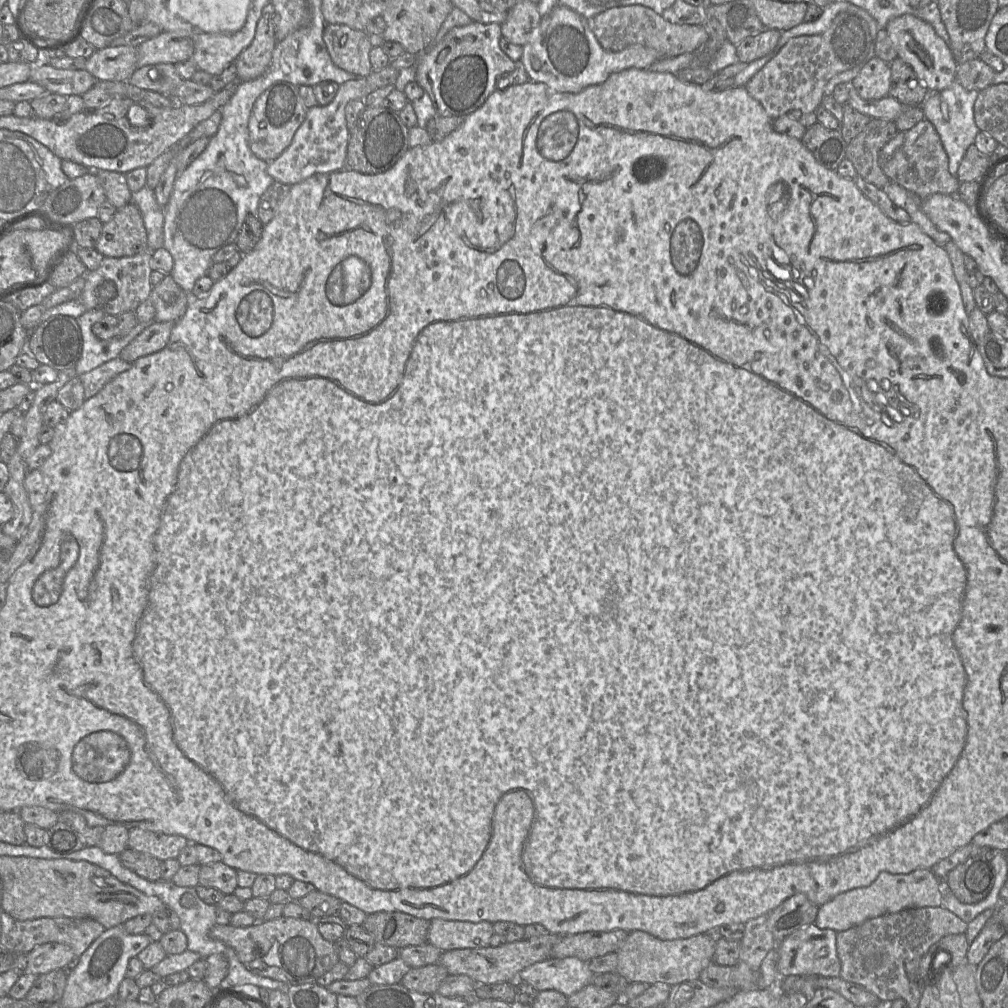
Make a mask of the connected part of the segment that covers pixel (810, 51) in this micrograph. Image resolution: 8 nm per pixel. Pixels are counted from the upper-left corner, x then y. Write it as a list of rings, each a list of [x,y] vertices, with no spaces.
[[[839,13],[830,27],[819,35],[791,38],[745,85],[773,120],[790,110],[814,112],[821,104],[828,81],[842,72],[864,66],[875,55],[876,33],[871,36],[867,22],[853,13]]]

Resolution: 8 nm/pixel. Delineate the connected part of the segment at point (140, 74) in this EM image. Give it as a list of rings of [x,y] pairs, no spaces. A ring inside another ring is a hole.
[[[160,63],[136,68],[128,82],[142,90],[150,90],[165,96],[173,96],[173,92],[182,83],[175,64]]]

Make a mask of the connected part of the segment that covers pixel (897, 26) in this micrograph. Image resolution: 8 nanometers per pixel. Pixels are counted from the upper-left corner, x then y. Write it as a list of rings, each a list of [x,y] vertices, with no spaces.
[[[904,14],[890,20],[885,28],[898,58],[909,64],[929,91],[948,88],[956,79],[957,63],[950,47],[926,21],[912,14]]]

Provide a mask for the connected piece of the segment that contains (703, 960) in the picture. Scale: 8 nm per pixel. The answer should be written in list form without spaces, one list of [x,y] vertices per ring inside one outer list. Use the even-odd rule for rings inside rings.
[[[635,930],[629,933],[617,950],[616,971],[629,983],[665,983],[674,986],[686,981],[696,980],[713,959],[716,949],[716,933],[706,933],[686,939],[661,940],[651,934]]]

